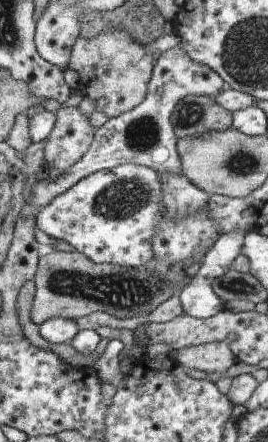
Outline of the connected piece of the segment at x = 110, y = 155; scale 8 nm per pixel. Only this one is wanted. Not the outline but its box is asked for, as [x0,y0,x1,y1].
[31,47,227,216]

